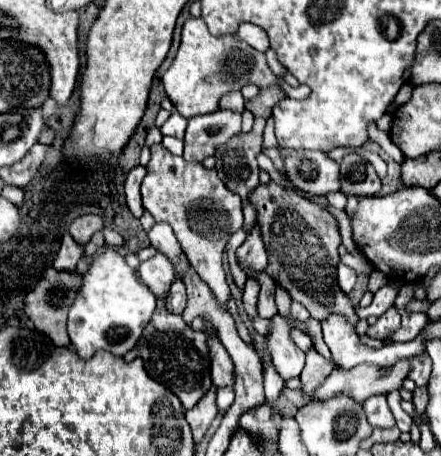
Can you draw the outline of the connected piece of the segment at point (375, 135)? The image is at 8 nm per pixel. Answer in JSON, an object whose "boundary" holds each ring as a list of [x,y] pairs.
{"boundary":[[[375,122],[368,123],[369,139],[379,144],[379,146],[389,155],[394,161],[401,164],[403,161],[403,154],[400,149],[391,141],[389,133],[379,130]]]}

